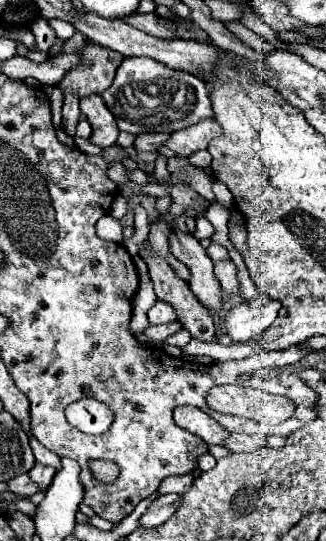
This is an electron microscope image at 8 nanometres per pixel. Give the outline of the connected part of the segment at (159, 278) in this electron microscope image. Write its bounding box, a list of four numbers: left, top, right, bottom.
[140,246,216,342]

